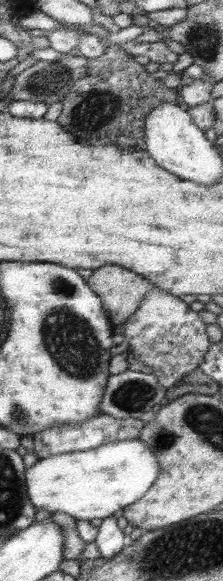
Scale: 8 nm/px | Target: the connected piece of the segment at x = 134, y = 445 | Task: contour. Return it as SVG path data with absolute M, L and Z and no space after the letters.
M141 439L113 441L90 451L39 458L27 469L27 494L30 503L41 511L71 515L75 520L105 520L139 502L157 482L160 473L157 456Z

